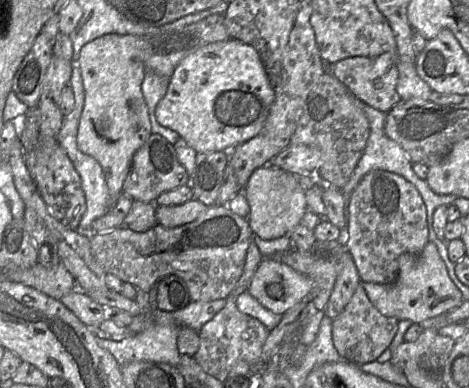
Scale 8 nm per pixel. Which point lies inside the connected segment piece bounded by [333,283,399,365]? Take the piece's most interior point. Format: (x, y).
(361, 333)

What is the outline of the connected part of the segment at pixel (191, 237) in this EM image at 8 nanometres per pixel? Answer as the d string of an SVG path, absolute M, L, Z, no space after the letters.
M212 205L194 221L182 226L166 228L157 224L144 232L121 228L106 229L91 234L90 245L92 254L105 274L112 274L138 290L149 293L157 281L169 275L176 275L185 281L191 301L210 302L226 299L235 288L243 273L253 237L247 218L234 214L227 206Z

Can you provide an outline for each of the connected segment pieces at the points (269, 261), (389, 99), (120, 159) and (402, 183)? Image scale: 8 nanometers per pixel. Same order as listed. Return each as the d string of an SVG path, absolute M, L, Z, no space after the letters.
M264 258L258 265L248 292L262 306L283 315L310 296L313 281L277 258Z
M386 52L376 57L355 56L333 64L330 70L358 100L387 114L401 101L396 90L399 79L398 58L398 54L394 52Z
M107 34L85 44L77 60L85 94L78 124L77 146L84 154L93 157L102 168L108 192L108 209L122 193L133 155L152 134L148 108L141 89L145 76L145 41L146 38L142 36Z
M383 170L367 173L351 193L347 202L347 229L346 249L362 283L393 283L398 275L398 258L404 253L421 253L429 242L427 209L419 191L404 177Z

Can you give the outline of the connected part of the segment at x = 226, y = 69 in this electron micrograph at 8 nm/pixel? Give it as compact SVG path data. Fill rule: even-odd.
M227 39L198 48L180 61L169 79L165 95L156 105L155 116L160 125L178 133L196 153L229 152L262 130L274 98L256 49L242 41Z

